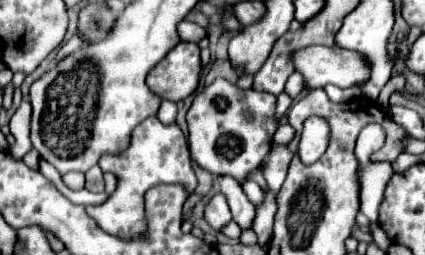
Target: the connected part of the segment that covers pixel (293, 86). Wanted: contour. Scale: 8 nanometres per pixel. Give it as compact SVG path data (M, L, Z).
M294 72L294 74L288 78L288 82L286 82L286 90L284 90L284 92L288 92L292 98L298 98L302 90L304 90L304 78L302 78L302 74Z

